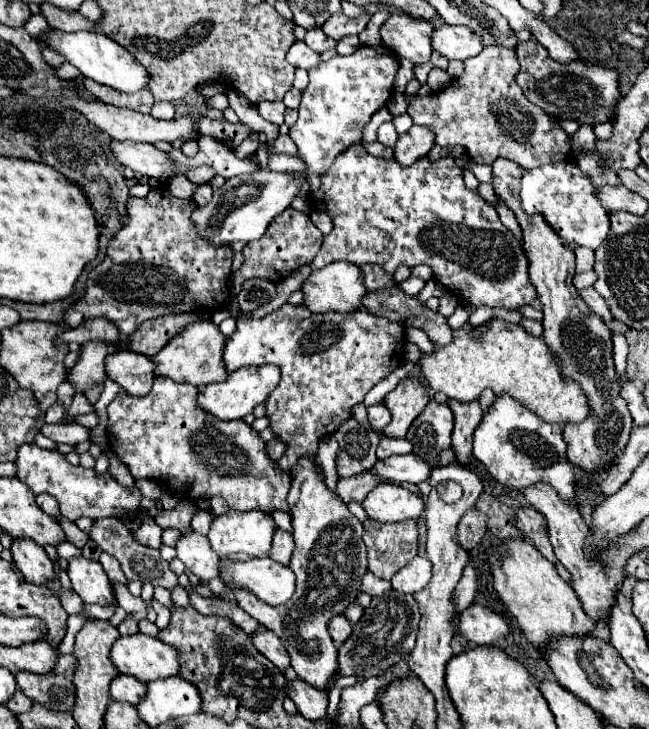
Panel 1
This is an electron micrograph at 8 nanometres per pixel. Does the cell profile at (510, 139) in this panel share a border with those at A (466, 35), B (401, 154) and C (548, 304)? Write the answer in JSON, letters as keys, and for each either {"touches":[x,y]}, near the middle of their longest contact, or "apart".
{"A":{"touches":[474,55]},"B":{"touches":[428,129]},"C":{"touches":[509,159]}}

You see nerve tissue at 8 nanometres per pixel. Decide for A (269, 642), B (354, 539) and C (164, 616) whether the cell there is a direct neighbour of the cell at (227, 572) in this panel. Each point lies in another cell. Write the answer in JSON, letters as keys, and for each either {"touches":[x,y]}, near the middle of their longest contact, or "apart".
{"A":"apart","B":{"touches":[265,601]},"C":"apart"}

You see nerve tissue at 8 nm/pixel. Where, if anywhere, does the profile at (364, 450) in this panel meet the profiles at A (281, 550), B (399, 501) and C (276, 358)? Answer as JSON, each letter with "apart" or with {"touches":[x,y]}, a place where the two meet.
{"A":"apart","B":"apart","C":{"touches":[340,424]}}

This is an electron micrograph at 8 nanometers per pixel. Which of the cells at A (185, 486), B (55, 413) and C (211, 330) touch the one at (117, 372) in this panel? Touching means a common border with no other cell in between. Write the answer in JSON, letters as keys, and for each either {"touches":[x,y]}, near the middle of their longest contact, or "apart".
{"A":{"touches":[141,395]},"B":"apart","C":{"touches":[154,365]}}

